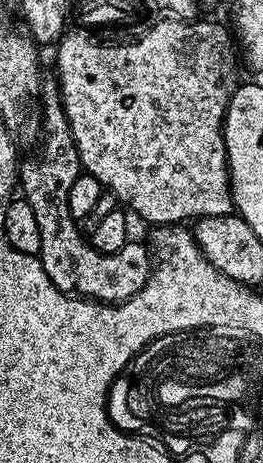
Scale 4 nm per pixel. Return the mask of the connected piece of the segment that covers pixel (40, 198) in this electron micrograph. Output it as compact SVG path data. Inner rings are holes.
M55 79L41 83L38 108L42 113L42 139L37 156L28 156L18 164L18 188L22 198L34 210L38 221L38 234L42 238L39 259L42 270L58 286L60 292L102 304L121 304L146 284L154 267L154 256L147 247L129 242L114 254L94 250L89 237L80 231L80 225L70 214L70 185L82 171L78 150L70 134L70 124L60 101L60 86ZM148 251L148 252L147 252Z

